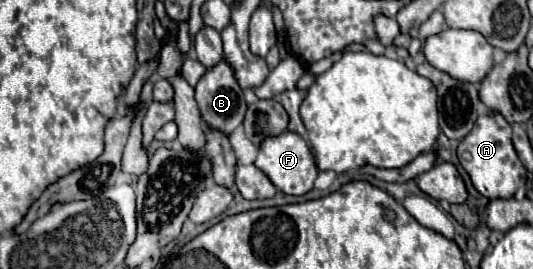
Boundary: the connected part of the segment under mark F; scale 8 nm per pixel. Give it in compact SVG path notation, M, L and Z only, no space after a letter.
M283 131L279 135L267 137L261 145L259 145L259 155L255 159L255 165L271 179L271 183L287 193L287 195L305 195L307 191L313 189L313 181L319 173L313 153L307 147L307 143L293 131Z

